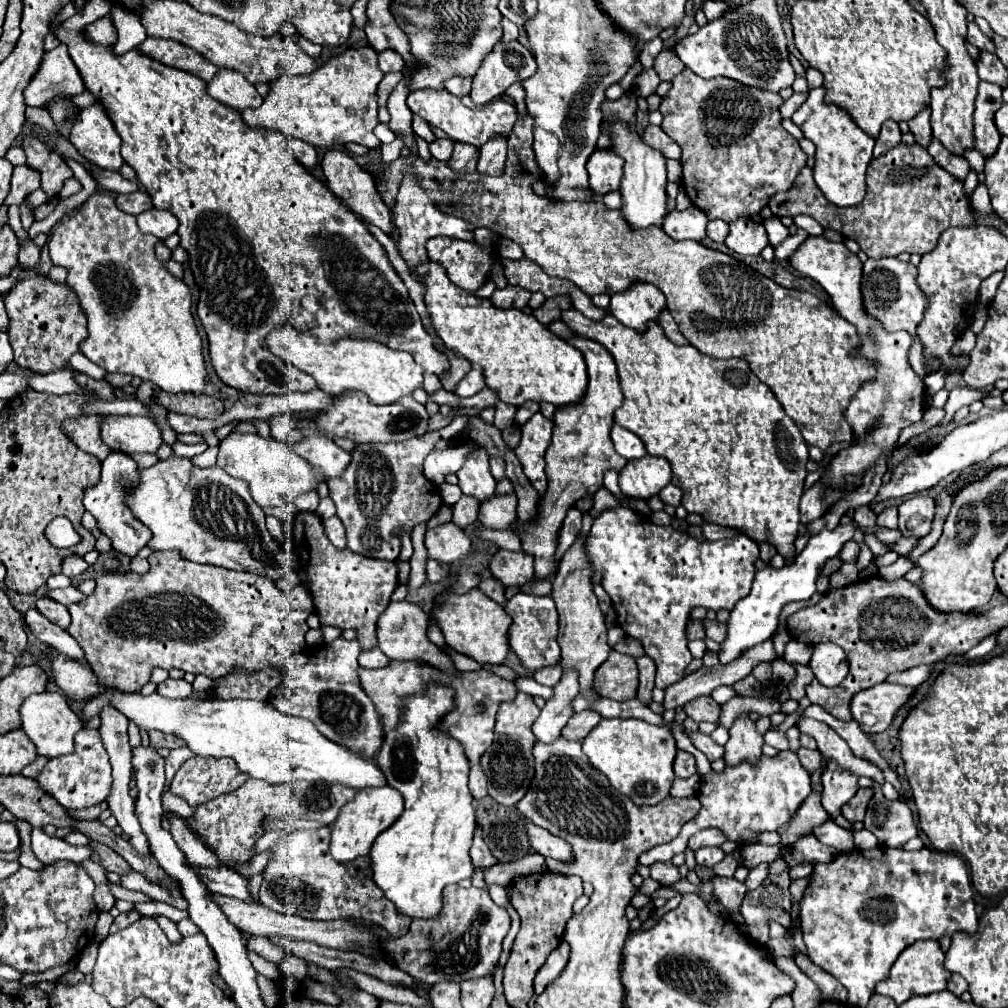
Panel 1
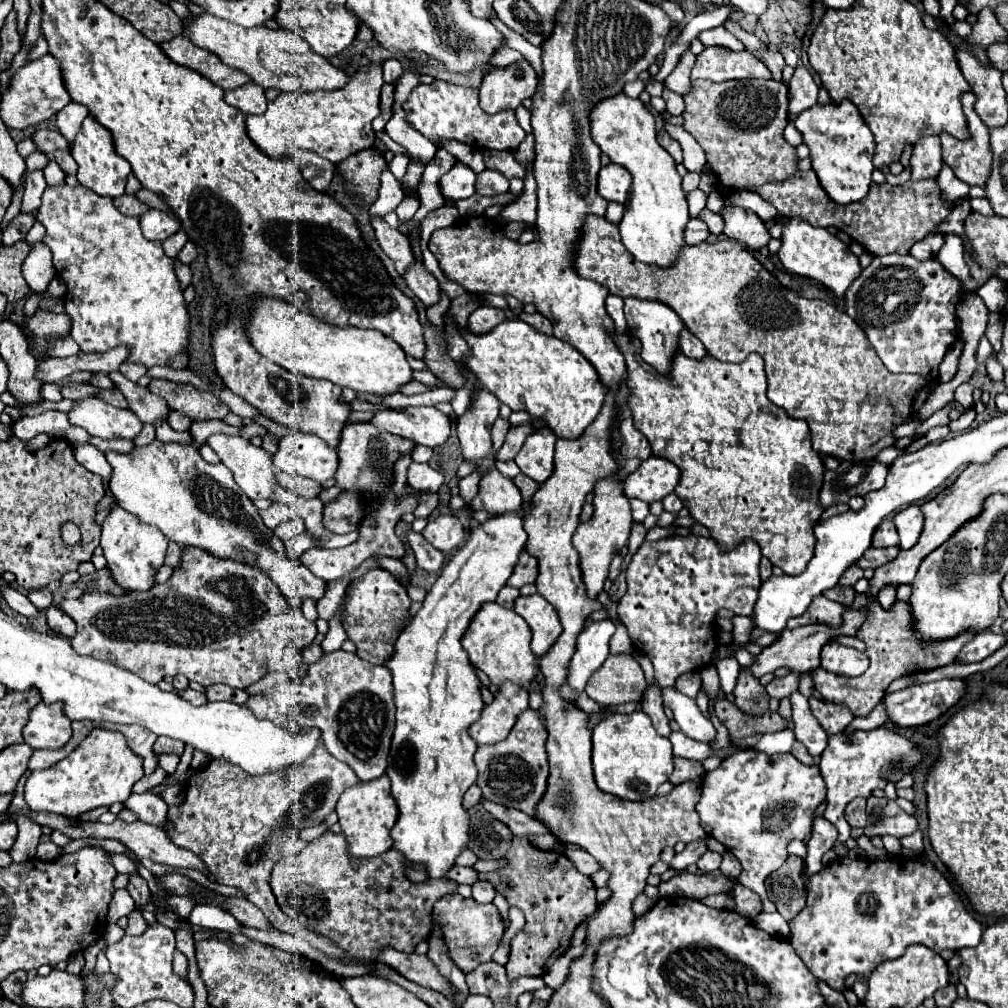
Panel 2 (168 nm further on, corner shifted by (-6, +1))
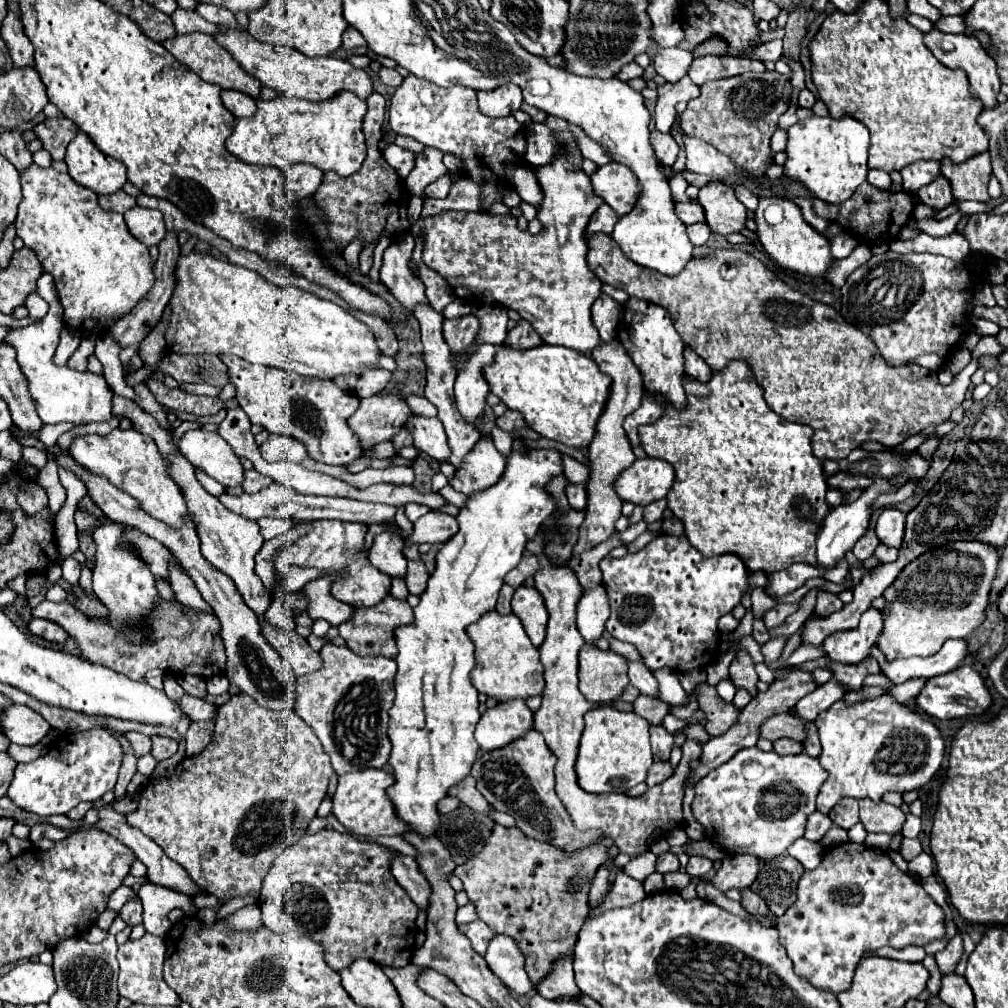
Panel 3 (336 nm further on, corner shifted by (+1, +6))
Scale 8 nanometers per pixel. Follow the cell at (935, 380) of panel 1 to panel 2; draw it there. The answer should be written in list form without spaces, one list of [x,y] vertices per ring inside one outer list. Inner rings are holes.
[[[983,335],[981,341],[979,341],[979,349],[977,349],[977,361],[979,361],[979,365],[985,365],[985,361],[987,361],[987,357],[989,357],[991,353],[993,353],[991,343],[989,343],[987,337]]]

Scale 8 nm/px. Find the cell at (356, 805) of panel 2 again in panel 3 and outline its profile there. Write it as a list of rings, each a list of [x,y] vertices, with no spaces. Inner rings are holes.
[[[360,770],[360,772],[352,772],[352,774],[344,774],[338,776],[338,788],[336,794],[332,798],[332,814],[338,818],[338,822],[350,832],[350,834],[358,834],[358,836],[370,836],[370,838],[378,838],[378,836],[402,836],[406,834],[408,826],[404,822],[400,822],[394,814],[394,806],[388,800],[386,788],[392,782],[394,776],[388,770]]]

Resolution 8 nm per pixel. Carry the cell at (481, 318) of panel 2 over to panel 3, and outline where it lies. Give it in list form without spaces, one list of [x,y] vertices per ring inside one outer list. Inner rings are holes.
[[[466,314],[454,320],[444,320],[444,340],[452,352],[464,352],[478,336],[480,320],[474,314]]]

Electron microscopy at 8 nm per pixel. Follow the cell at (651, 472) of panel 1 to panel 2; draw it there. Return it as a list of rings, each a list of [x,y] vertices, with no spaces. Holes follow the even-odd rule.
[[[651,455],[623,481],[625,497],[635,497],[647,503],[661,501],[665,495],[673,493],[675,485],[679,483],[679,473],[681,471],[671,461]]]

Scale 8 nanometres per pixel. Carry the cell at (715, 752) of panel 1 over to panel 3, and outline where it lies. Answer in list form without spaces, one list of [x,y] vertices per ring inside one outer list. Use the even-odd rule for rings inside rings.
[[[628,662],[628,678],[630,678],[630,684],[640,690],[640,694],[658,698],[658,682],[644,664]]]

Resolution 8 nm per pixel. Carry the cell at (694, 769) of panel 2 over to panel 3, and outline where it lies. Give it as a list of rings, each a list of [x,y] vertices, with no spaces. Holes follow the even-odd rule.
[[[654,762],[650,772],[648,772],[648,778],[646,778],[646,784],[648,786],[656,786],[656,784],[662,784],[666,778],[672,776],[672,766],[670,762]]]

